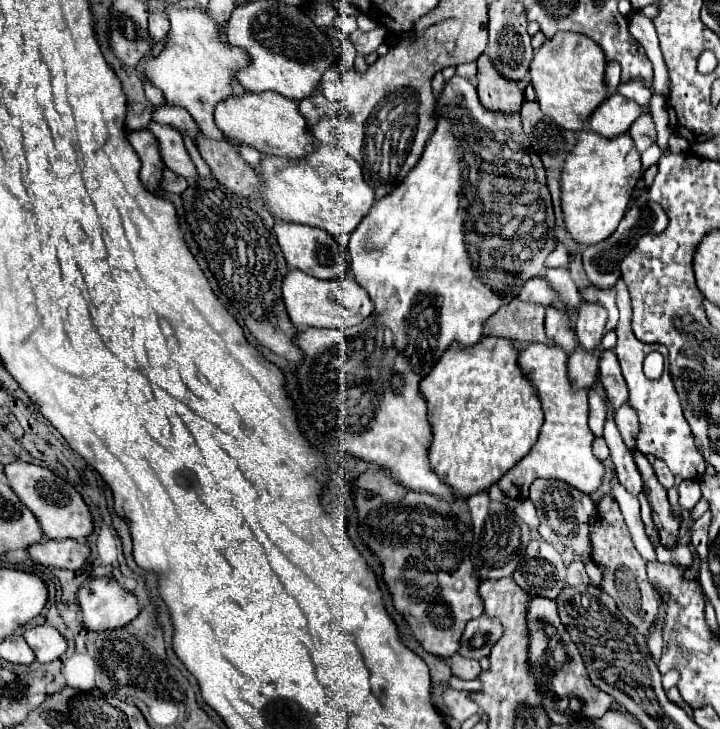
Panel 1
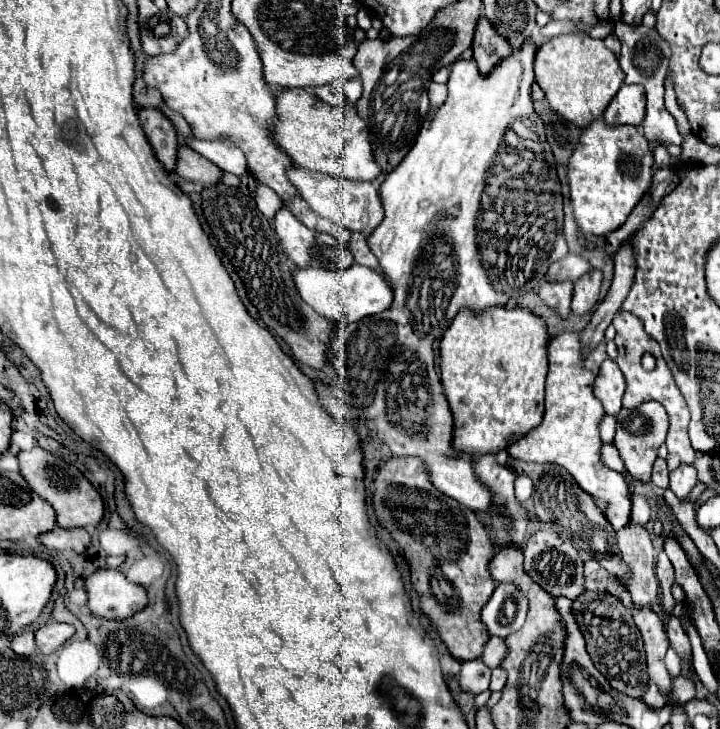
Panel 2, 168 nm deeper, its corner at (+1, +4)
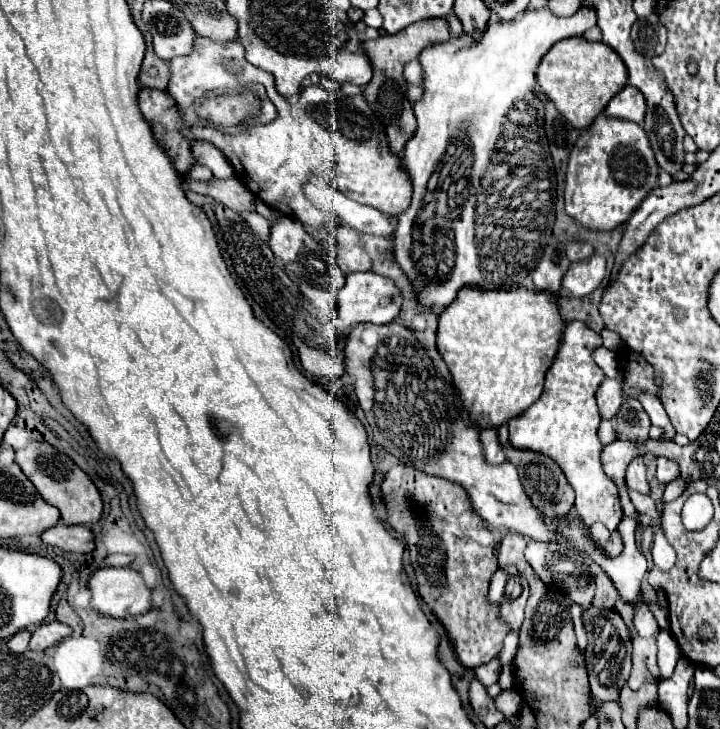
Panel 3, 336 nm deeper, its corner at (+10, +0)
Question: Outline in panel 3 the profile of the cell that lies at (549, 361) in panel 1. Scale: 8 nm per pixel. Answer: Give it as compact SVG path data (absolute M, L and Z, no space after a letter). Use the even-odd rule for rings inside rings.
M570 321L566 325L558 355L546 373L544 393L526 411L516 415L508 423L508 427L510 427L510 439L516 449L530 447L542 451L544 455L560 463L562 471L566 473L576 493L574 509L584 519L586 525L594 525L600 521L610 531L614 531L622 521L622 507L618 501L618 487L602 469L600 463L602 443L596 435L600 415L594 393L598 385L606 379L606 375L594 363L592 351L600 345L602 337L596 331L592 331L582 321Z

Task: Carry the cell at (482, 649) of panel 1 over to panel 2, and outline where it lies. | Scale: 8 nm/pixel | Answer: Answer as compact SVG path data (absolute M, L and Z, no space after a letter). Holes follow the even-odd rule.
M499 585L481 611L481 623L491 637L507 637L523 627L525 613L527 599L513 585Z

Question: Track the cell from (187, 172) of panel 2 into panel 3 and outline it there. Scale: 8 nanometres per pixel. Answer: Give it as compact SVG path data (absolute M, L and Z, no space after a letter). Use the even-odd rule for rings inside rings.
M186 177L186 181L192 185L198 185L198 193L210 195L212 199L216 199L218 203L226 205L228 209L232 209L236 213L246 213L254 207L256 197L236 177L210 179L208 183L194 183L192 179Z

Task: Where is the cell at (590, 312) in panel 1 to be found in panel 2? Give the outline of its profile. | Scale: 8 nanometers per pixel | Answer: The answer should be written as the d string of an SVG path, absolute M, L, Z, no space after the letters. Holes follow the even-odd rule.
M591 271L587 275L583 275L583 279L579 279L573 287L573 303L571 303L571 311L577 317L587 315L599 301L599 287L601 287L601 273L599 271Z

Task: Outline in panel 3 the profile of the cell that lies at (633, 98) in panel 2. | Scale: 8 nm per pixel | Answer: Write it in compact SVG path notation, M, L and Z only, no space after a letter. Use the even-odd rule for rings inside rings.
M626 85L618 95L614 95L610 99L610 103L604 109L604 115L640 123L644 119L644 111L646 111L644 95L640 95L640 91L636 87Z

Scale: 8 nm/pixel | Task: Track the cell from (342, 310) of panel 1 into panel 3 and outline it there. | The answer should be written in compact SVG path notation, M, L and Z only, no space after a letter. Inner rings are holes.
M372 271L346 275L344 287L336 295L338 295L338 327L342 329L348 329L358 323L376 323L376 325L392 323L400 313L404 299L392 279L376 275Z

